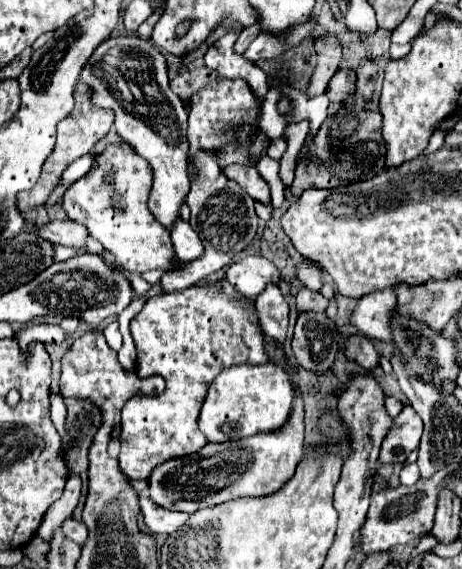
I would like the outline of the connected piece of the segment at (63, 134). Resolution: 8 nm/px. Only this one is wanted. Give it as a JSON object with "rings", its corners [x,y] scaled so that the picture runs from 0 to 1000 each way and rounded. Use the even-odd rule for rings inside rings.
{"rings":[[[171,149],[171,153],[162,156],[162,181],[167,181],[162,192],[123,220],[123,251],[119,251],[115,269],[102,276],[102,283],[97,283],[97,290],[93,290],[93,301],[89,301],[89,311],[84,311],[80,325],[76,325],[67,336],[45,336],[45,339],[37,343],[37,364],[41,364],[45,374],[58,374],[58,371],[67,371],[67,367],[76,367],[76,364],[97,360],[102,350],[106,350],[106,343],[110,343],[110,336],[128,325],[136,301],[141,301],[162,279],[171,279],[175,272],[193,269],[193,265],[206,258],[206,251],[219,248],[219,244],[236,234],[236,227],[240,227],[240,220],[245,220],[245,199],[232,195],[232,192],[210,192],[210,188],[201,188],[201,185],[197,185],[193,156],[188,156],[184,149]]]}

